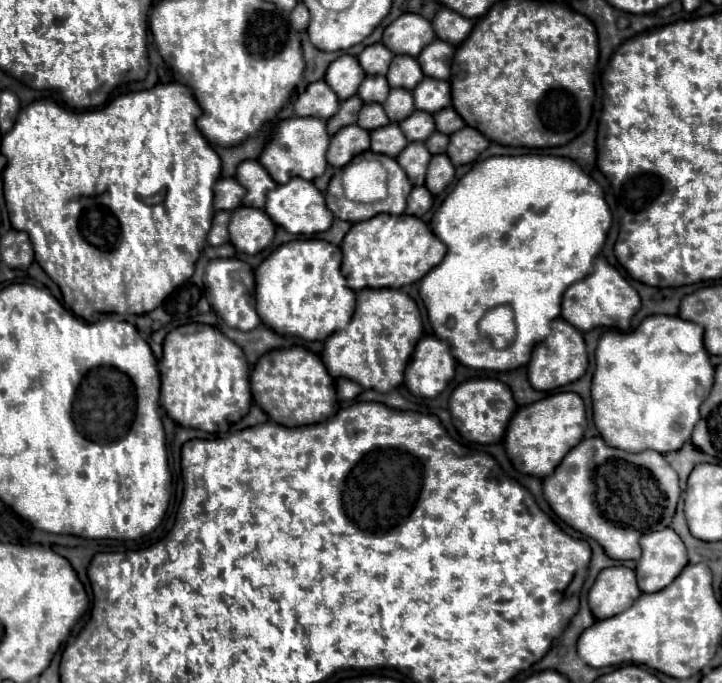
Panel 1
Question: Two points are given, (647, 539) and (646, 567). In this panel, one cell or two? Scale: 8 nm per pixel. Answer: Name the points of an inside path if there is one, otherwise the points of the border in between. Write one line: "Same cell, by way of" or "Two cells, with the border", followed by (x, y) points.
Same cell, by way of (646, 553)

